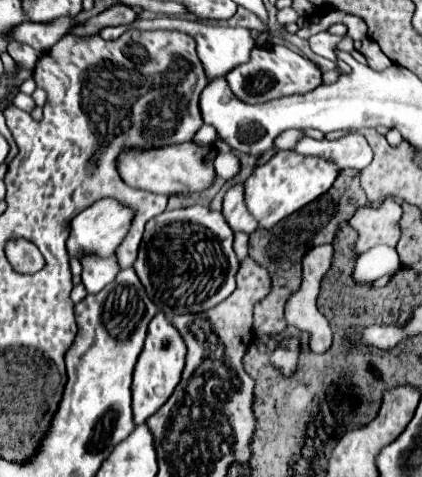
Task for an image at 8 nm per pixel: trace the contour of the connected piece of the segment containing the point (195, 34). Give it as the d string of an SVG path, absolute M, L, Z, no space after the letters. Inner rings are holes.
M157 17L151 21L145 19L137 19L131 25L121 25L121 27L109 27L101 31L103 39L117 39L119 35L131 31L131 29L139 29L139 31L153 31L153 29L175 29L175 31L183 31L187 35L191 35L197 41L197 53L203 61L205 73L209 77L209 81L217 75L225 75L227 71L231 71L233 67L249 61L251 57L251 49L255 47L255 41L251 37L251 31L245 27L223 27L223 25L203 25L201 21L187 21L187 19L179 19L179 17Z

